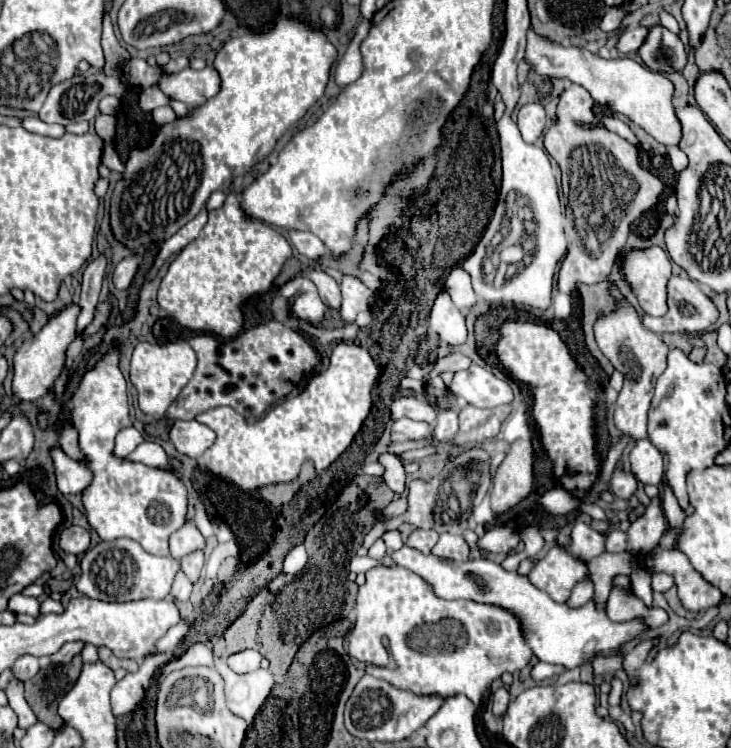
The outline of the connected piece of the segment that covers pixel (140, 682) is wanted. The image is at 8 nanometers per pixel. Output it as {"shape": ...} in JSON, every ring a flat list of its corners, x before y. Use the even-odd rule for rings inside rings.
{"shape":[[173,649,173,651,163,651,163,653,149,655,149,657,141,663,139,671,127,673,121,681,117,681,117,685,115,685,113,691,111,691,111,709,113,709,113,715,115,715,115,717,133,711,133,707,143,699,145,691,149,689,149,679,151,679,151,675,153,675,163,663,167,663,169,659,173,659,173,655,175,655,175,649]]}

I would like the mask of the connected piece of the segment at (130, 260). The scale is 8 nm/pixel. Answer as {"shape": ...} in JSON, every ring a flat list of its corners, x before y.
{"shape":[[127,257,123,259,117,267,115,267,115,273,113,273,113,285,115,289,127,289,137,273,137,257]]}

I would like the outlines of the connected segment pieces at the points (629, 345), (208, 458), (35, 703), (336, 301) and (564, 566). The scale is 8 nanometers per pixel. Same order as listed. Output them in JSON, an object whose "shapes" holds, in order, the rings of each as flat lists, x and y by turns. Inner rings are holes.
{"shapes":[[[627,303,619,305,619,309,613,315,601,317,595,323,595,339,597,339,599,349,613,363,613,367,625,375,625,385,619,391,619,397,615,401,615,425,617,429,631,435,633,439,645,439,647,437,647,411,651,405,655,379,667,367,669,349,659,339,659,335,643,329,641,319,637,317,635,309,631,309]],[[337,343,329,367,315,375,303,393,287,397,287,403,275,405,263,419,247,423,233,407,215,407,197,415,197,421,217,433,217,441,203,453,203,465,245,491,293,481,305,459,311,459,317,471,327,469,351,445,369,415,371,389,380,373,367,349]],[[75,655,65,665,45,663,41,671,25,683,25,699,29,707,41,723,49,725,55,731,63,727,63,719,57,715,57,703,75,685,81,667,81,655]],[[313,269,307,273,307,277,317,285,317,291,319,291,319,297,323,299,323,303,327,307,333,307,333,309,339,309,341,305,341,293,339,293,339,283,327,275,325,271,321,269]],[[569,543,553,545,545,553,545,557,541,557,533,565,527,577,537,589,543,589,555,603,565,603,573,587,589,577,589,567,585,561,569,553]]]}

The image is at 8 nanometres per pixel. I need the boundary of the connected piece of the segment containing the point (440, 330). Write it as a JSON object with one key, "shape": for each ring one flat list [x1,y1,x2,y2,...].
{"shape":[[441,291,433,301,433,307,429,313,429,329,435,331,441,337,441,341,449,345,459,345,459,343,465,343,467,339,465,317,453,305,447,291]]}

